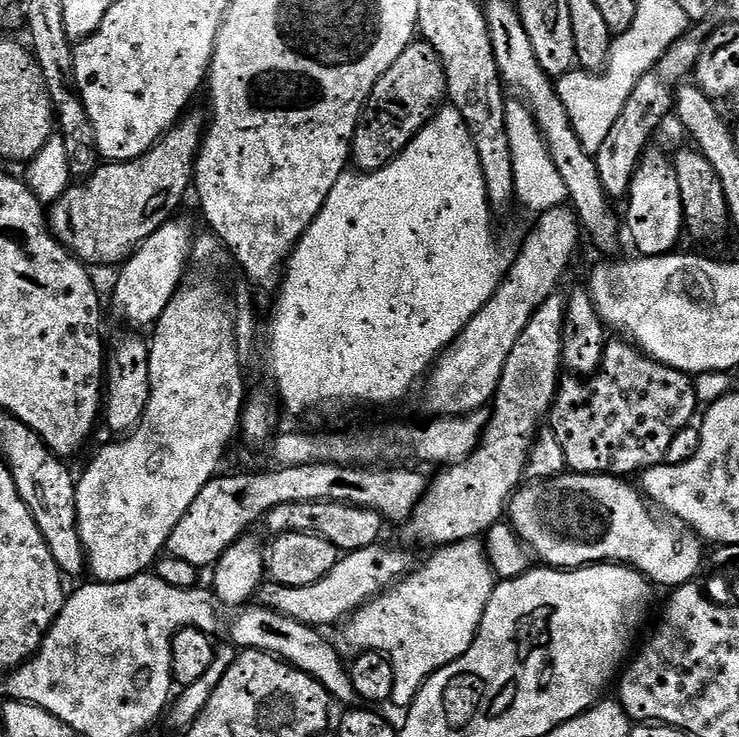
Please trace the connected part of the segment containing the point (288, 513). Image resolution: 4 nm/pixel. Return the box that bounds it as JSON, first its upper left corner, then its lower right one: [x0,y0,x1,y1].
[266,500,386,553]

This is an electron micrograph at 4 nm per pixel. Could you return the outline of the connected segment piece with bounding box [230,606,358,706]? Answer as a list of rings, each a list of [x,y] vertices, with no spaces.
[[[244,606],[235,613],[232,620],[231,643],[237,649],[249,652],[269,652],[272,656],[279,656],[288,664],[302,670],[310,678],[314,678],[325,690],[333,701],[341,700],[344,706],[352,706],[357,703],[358,697],[352,678],[346,664],[340,661],[336,648],[323,636],[319,627],[311,624],[303,624],[294,618],[290,618],[281,612],[275,612],[273,608],[263,606]]]

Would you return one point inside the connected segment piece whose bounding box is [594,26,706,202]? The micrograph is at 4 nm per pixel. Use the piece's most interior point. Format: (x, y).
(652, 100)

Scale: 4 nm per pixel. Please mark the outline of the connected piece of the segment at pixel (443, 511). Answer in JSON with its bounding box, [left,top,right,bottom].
[402,295,567,550]

